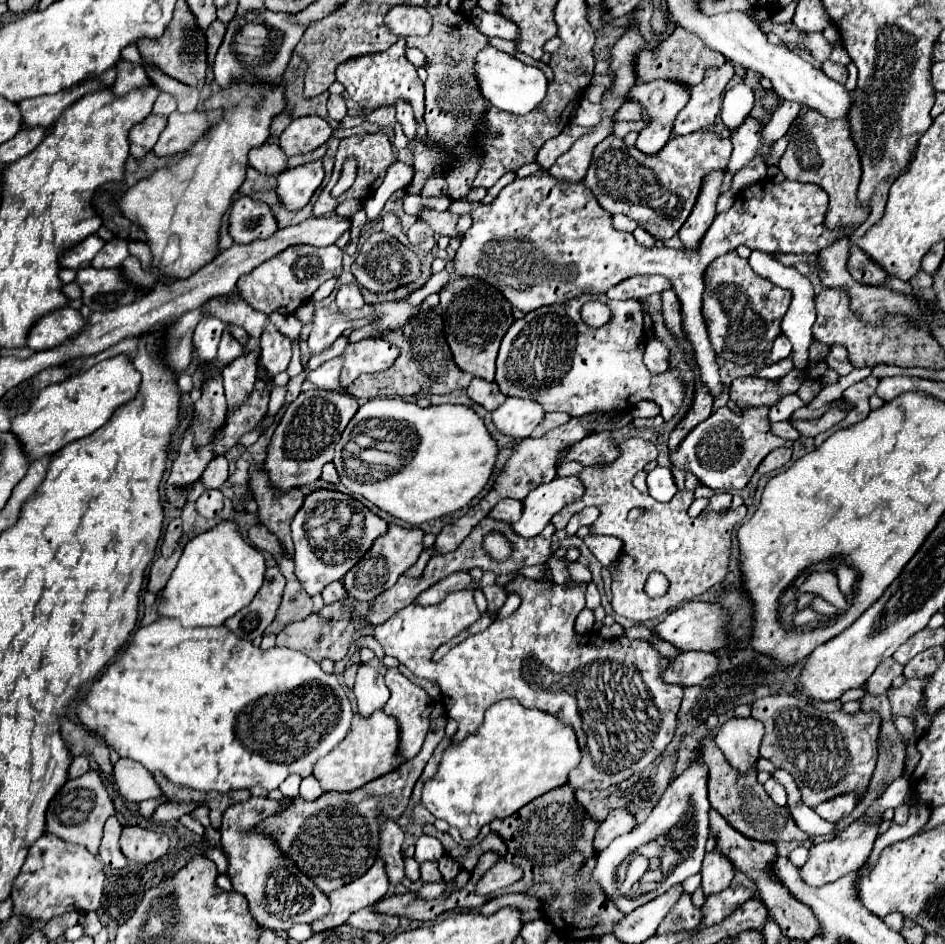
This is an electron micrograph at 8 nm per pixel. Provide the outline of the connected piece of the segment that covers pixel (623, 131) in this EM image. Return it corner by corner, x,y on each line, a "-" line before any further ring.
638,120
638,122
618,122
614,124
614,136
624,138
628,132
642,132
646,128
646,120

